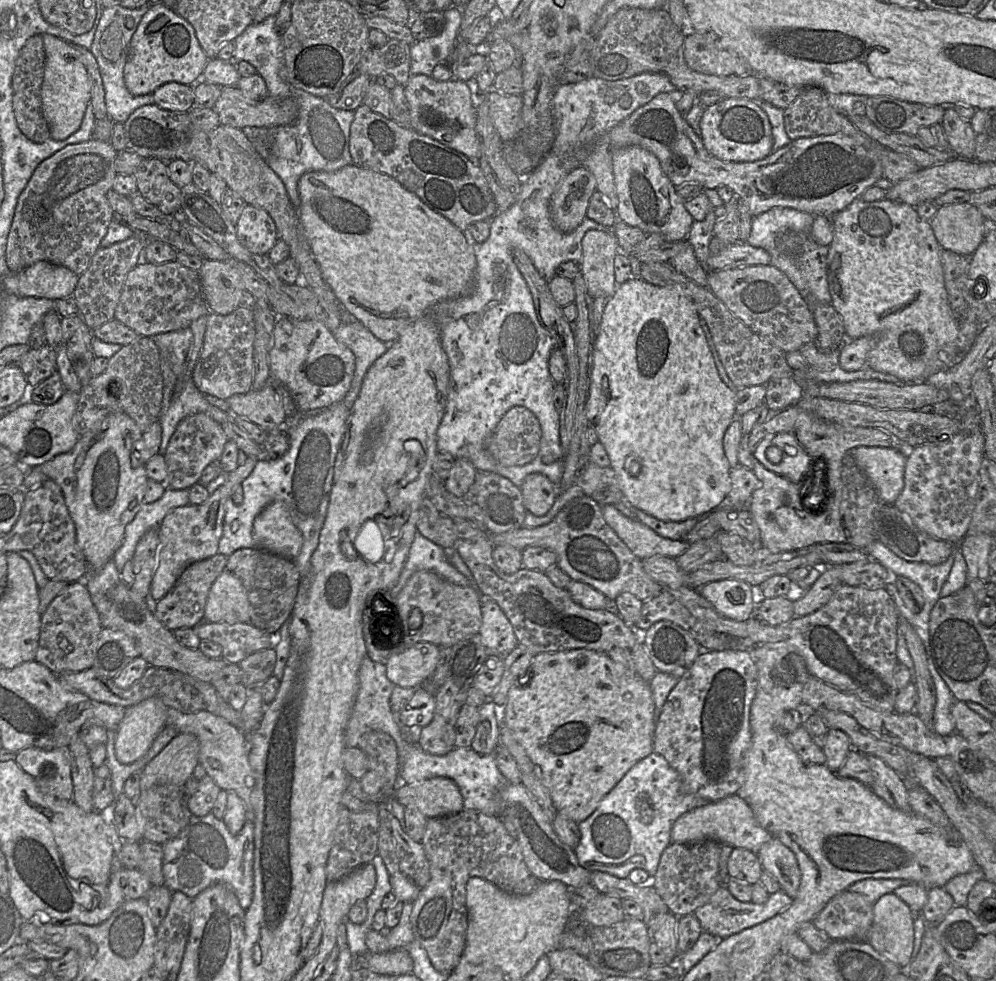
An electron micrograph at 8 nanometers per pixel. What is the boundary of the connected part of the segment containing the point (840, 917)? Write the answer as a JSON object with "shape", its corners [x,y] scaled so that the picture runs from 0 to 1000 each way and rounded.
{"shape":[[[851,907],[835,914],[815,938],[835,959],[870,959],[876,940],[877,920]]]}

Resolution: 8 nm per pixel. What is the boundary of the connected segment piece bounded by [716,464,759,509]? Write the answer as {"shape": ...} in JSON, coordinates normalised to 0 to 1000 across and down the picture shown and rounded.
{"shape":[[[740,474],[733,480],[734,501],[719,519],[749,518],[749,515],[762,494],[755,478]]]}

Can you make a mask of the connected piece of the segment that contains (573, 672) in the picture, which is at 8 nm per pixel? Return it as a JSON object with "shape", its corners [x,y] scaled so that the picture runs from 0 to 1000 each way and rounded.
{"shape":[[[575,662],[575,663],[568,663],[568,664],[561,664],[561,665],[546,665],[541,666],[535,669],[533,674],[533,680],[532,680],[533,687],[529,687],[527,694],[524,698],[524,701],[521,701],[519,699],[514,700],[510,705],[510,712],[508,715],[508,718],[505,722],[502,723],[502,729],[504,737],[509,740],[519,755],[524,759],[524,761],[527,764],[528,769],[532,773],[532,775],[539,781],[542,794],[544,798],[550,803],[551,808],[553,810],[553,813],[555,815],[555,819],[557,821],[557,824],[559,825],[559,828],[564,830],[565,832],[575,836],[578,839],[582,839],[589,835],[600,823],[602,817],[607,812],[608,809],[610,809],[613,804],[627,792],[627,790],[630,788],[630,786],[636,782],[642,775],[648,773],[649,771],[653,770],[656,766],[656,749],[657,749],[657,743],[658,743],[658,719],[656,714],[655,704],[653,701],[653,695],[649,695],[646,693],[642,688],[641,689],[632,689],[632,686],[628,683],[624,677],[617,676],[609,666],[607,665],[599,665],[595,663],[590,662]]]}

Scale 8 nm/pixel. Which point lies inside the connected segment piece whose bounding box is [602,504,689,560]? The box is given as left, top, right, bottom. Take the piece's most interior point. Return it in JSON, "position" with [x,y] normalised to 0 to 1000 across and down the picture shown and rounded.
{"position":[646,552]}

